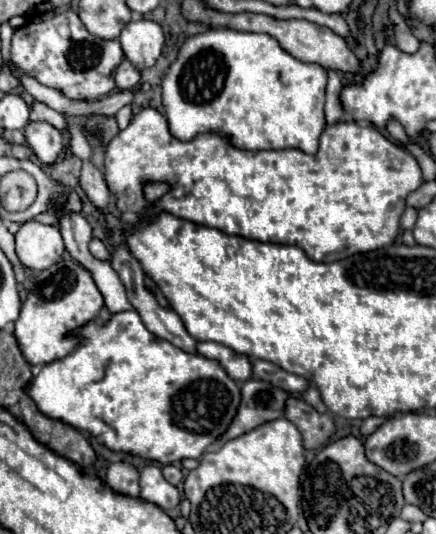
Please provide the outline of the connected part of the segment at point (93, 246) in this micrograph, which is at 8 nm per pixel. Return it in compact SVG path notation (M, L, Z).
M92 238L92 240L90 240L90 252L92 252L92 256L98 258L98 260L108 260L108 258L110 258L110 252L108 252L106 244L104 244L102 240L98 240L98 238Z

